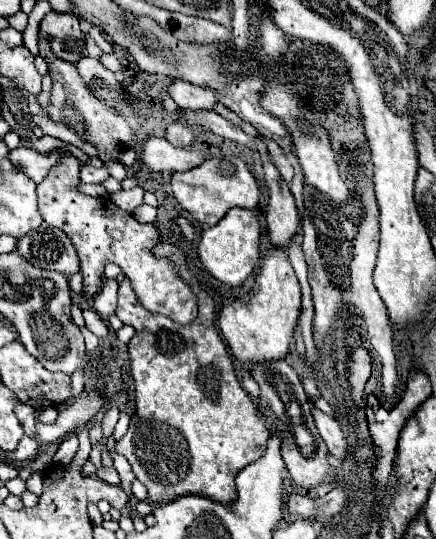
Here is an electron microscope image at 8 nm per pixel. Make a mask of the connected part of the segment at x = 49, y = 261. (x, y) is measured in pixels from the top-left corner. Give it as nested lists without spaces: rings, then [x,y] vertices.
[[[45,222],[19,240],[17,252],[45,270],[55,270],[65,276],[79,272],[79,258],[67,234]]]

